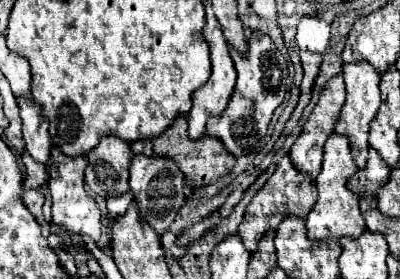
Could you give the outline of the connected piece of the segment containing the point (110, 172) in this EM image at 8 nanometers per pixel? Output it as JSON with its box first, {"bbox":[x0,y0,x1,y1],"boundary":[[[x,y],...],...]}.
{"bbox":[86,136,132,198],"boundary":[[[104,136],[100,144],[86,156],[86,184],[100,198],[112,198],[126,194],[128,188],[128,168],[132,162],[130,146],[116,138]]]}

